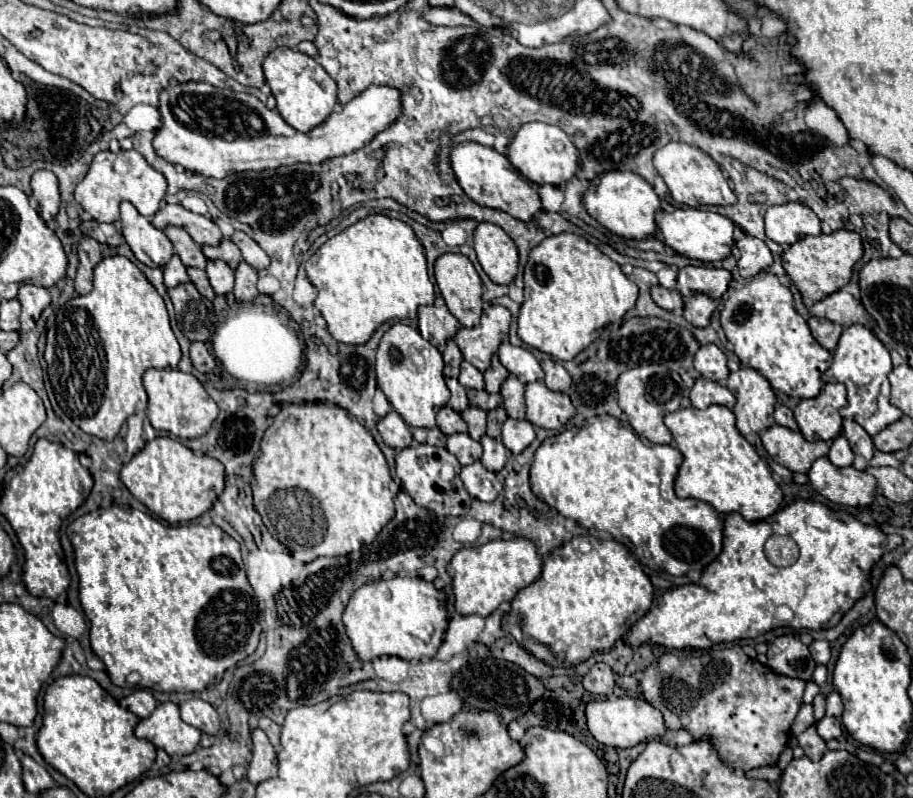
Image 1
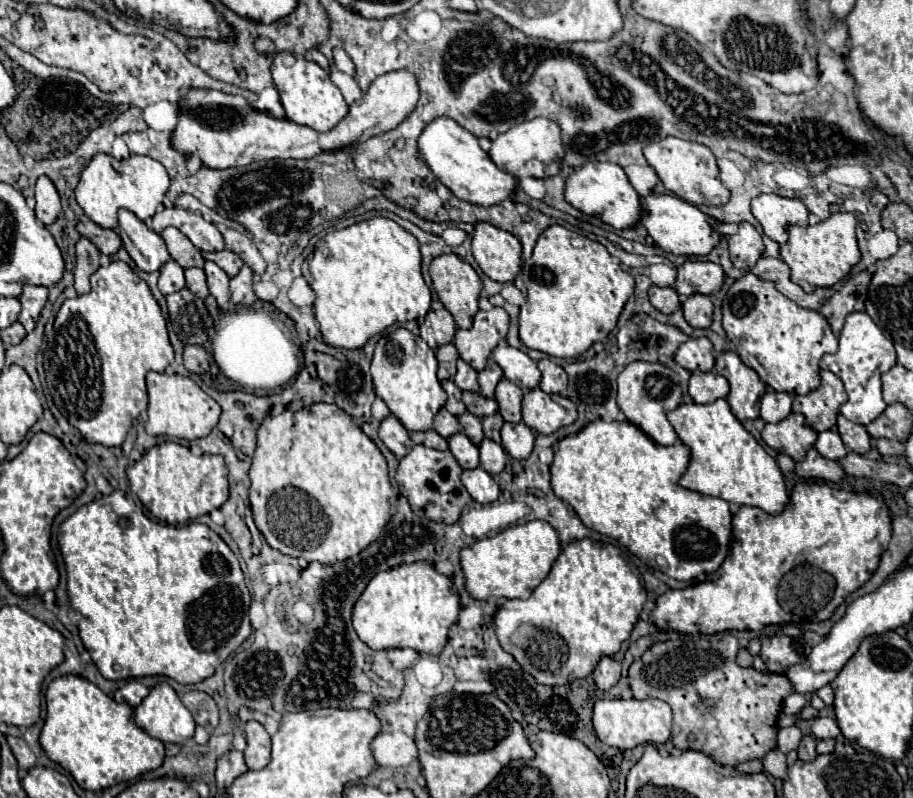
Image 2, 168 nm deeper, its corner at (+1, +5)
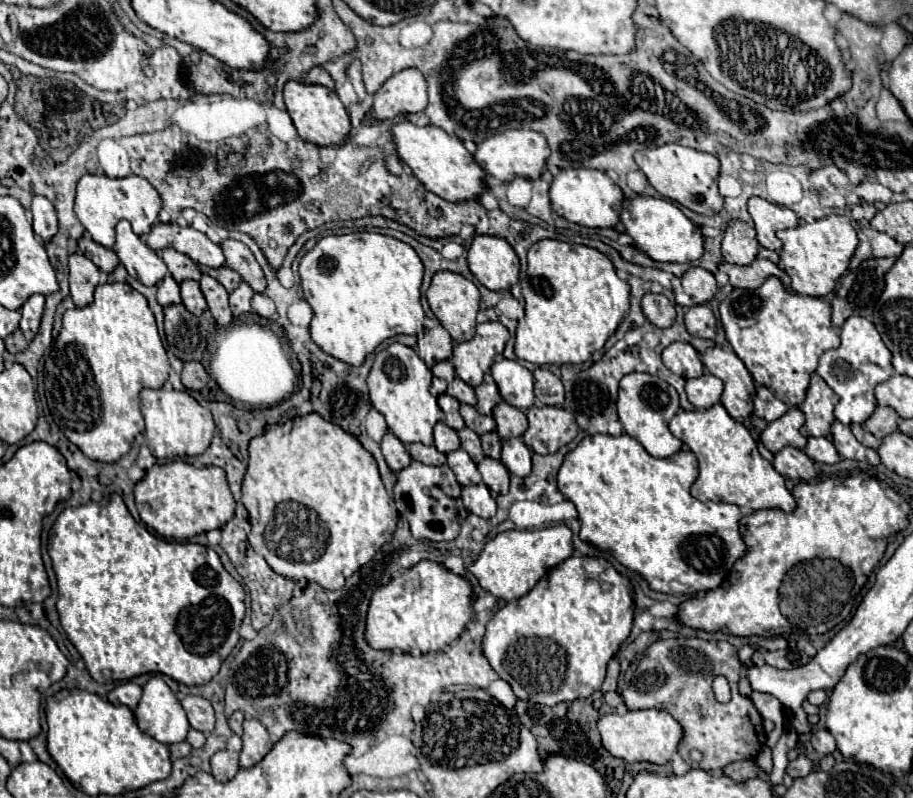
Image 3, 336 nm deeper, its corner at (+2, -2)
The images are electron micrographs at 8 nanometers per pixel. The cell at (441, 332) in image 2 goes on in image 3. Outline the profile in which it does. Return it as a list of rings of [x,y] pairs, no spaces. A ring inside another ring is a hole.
[[[441,325],[433,329],[425,329],[425,333],[419,337],[417,355],[425,361],[427,367],[451,359],[451,351],[453,351],[453,339]]]

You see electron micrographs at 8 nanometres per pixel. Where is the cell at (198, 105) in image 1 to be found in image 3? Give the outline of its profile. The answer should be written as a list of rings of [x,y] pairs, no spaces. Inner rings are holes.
[[[409,67],[383,83],[383,87],[375,93],[371,113],[375,119],[393,119],[399,115],[419,113],[425,107],[427,81],[419,69]]]

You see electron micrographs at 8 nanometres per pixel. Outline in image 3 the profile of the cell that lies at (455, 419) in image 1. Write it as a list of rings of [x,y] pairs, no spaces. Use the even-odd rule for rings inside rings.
[[[437,423],[433,427],[433,437],[435,437],[435,447],[437,451],[441,453],[449,453],[449,451],[455,451],[459,449],[459,437],[457,437],[457,431],[447,427],[445,423]]]

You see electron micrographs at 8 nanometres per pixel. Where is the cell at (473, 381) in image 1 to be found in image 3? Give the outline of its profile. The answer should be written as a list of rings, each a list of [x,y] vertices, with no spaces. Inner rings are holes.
[[[459,377],[453,379],[453,383],[447,389],[447,395],[455,397],[459,403],[467,403],[467,405],[475,405],[477,397],[475,397],[475,389],[469,387],[467,383],[463,383]]]

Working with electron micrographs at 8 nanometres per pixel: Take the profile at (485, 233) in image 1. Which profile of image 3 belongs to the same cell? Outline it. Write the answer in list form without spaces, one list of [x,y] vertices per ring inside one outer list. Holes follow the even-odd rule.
[[[475,235],[467,263],[475,279],[491,291],[511,289],[519,281],[519,257],[505,239]]]

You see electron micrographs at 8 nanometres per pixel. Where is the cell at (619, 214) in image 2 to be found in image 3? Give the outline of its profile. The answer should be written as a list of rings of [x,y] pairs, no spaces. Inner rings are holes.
[[[579,167],[561,169],[559,175],[553,177],[553,183],[549,187],[549,199],[551,209],[571,223],[583,227],[615,227],[619,223],[619,205],[623,201],[623,193],[603,171]]]

